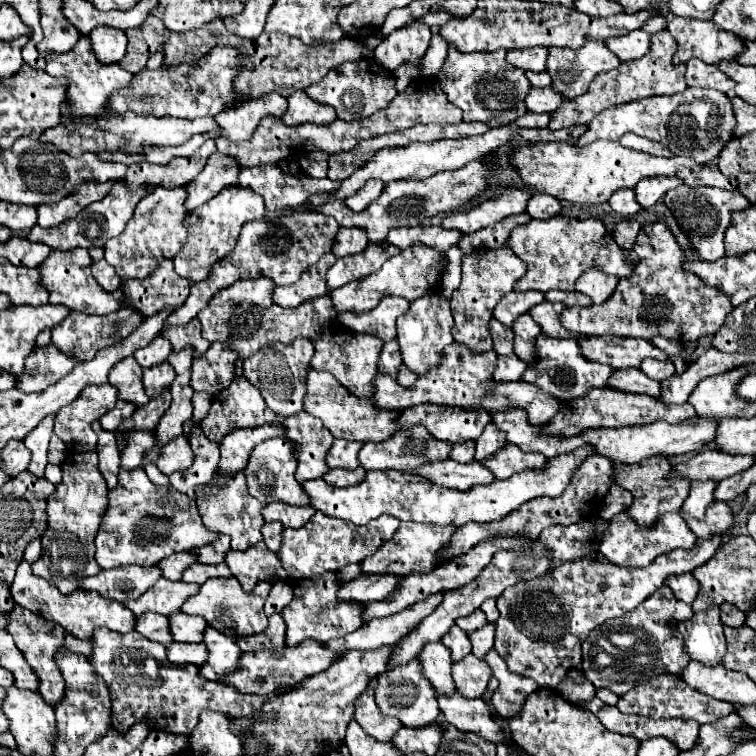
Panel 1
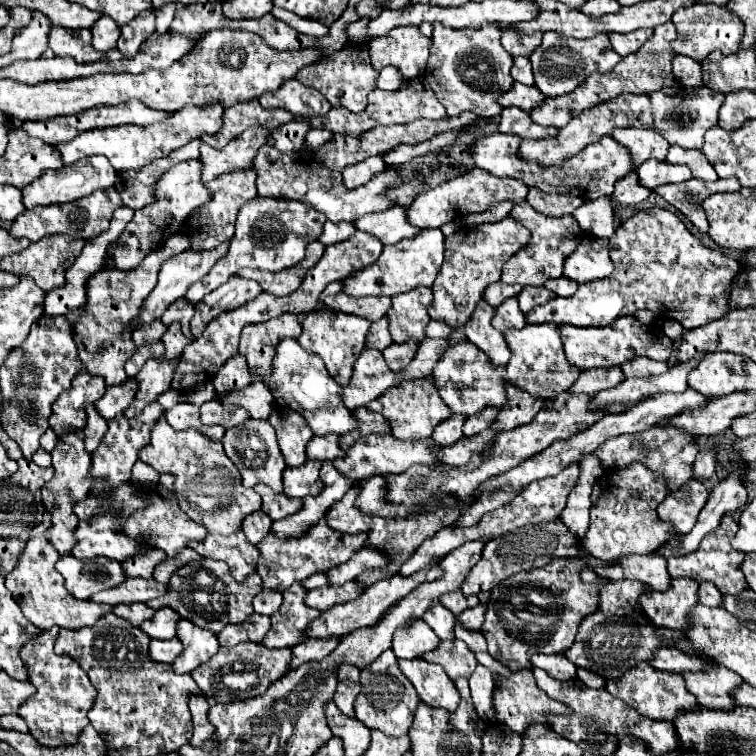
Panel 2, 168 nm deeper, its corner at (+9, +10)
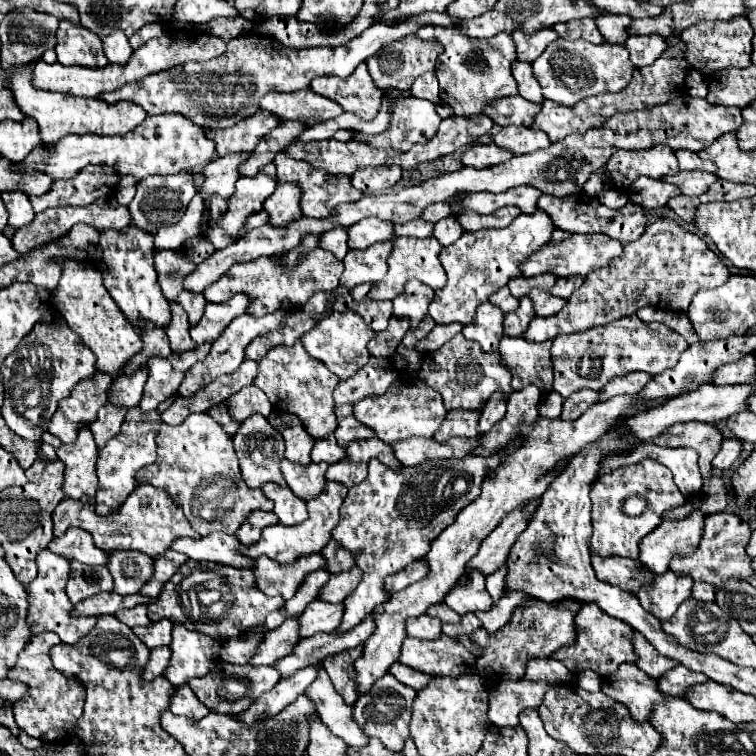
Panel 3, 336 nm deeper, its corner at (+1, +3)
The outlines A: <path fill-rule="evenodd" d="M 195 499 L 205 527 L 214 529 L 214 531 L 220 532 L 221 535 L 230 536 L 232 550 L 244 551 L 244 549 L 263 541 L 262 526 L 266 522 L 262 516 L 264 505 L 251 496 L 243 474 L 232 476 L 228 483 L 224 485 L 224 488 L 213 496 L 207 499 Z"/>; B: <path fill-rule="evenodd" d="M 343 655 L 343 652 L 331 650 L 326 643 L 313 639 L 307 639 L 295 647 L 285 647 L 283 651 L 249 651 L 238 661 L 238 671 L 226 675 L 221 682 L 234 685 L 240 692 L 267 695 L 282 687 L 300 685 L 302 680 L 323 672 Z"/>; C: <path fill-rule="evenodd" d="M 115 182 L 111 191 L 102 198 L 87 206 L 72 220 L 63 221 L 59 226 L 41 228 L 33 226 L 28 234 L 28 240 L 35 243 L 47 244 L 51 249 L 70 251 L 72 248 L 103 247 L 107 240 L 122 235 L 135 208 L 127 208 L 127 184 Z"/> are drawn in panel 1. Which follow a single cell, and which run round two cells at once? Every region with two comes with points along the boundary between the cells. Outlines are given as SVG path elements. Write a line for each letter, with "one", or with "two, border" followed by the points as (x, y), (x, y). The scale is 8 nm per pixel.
A: one
B: one
C: one

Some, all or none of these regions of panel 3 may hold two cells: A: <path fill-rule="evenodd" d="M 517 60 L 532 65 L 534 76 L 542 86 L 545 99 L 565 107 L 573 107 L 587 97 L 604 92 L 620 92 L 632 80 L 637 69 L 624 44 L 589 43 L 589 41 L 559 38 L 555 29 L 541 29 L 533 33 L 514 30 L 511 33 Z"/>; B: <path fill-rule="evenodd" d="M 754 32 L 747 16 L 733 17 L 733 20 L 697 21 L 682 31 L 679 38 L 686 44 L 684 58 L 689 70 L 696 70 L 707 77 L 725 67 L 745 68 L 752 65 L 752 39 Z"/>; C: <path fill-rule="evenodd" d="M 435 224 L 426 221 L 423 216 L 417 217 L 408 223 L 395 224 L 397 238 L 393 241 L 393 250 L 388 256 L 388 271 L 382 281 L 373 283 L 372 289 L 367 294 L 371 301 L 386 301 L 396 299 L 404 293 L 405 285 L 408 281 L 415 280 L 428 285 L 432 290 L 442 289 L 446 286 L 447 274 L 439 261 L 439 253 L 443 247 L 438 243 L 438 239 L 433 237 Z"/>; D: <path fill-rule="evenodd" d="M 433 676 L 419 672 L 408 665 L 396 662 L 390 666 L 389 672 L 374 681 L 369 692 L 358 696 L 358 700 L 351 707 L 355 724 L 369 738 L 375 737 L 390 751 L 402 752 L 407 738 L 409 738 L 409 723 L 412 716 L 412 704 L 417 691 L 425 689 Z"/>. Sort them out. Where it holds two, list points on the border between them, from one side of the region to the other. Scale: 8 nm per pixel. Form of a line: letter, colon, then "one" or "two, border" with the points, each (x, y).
A: two, border (558, 38), (544, 50), (530, 63)
B: one
C: two, border (431, 236), (425, 238), (397, 237)
D: two, border (389, 671), (403, 684), (416, 691)

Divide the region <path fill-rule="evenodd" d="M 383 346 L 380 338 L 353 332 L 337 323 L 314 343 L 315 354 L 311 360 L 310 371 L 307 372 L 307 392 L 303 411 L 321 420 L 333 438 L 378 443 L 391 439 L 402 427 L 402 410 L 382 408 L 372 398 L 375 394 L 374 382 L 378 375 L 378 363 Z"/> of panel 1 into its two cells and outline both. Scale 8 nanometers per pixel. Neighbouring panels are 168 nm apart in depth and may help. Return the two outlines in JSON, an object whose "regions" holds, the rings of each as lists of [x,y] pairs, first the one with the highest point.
{"regions":[[[[335,323],[314,343],[315,354],[310,368],[332,374],[343,387],[358,398],[372,397],[375,394],[374,382],[378,375],[378,363],[383,346],[384,343],[376,336],[353,332]]],[[[310,368],[306,383],[303,411],[321,420],[335,439],[378,443],[391,439],[402,427],[402,410],[382,408],[372,397],[354,396],[330,373],[317,372]]]]}

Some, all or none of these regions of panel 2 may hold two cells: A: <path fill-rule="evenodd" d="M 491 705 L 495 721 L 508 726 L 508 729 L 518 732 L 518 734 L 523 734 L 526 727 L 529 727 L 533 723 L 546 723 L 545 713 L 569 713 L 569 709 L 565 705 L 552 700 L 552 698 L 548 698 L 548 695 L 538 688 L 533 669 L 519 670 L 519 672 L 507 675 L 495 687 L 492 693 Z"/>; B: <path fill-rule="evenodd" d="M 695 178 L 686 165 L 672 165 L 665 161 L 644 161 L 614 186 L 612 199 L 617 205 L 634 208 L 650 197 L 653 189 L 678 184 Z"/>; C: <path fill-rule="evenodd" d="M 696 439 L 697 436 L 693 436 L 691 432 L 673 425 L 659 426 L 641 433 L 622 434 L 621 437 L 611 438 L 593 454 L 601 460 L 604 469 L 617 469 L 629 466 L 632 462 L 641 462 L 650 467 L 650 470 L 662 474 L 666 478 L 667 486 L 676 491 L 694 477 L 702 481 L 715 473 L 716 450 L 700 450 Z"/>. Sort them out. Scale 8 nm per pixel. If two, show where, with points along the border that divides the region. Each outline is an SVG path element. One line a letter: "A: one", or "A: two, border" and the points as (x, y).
A: one
B: two, border (635, 170), (639, 181), (652, 189)
C: two, border (700, 450), (692, 464), (692, 471), (695, 476)

